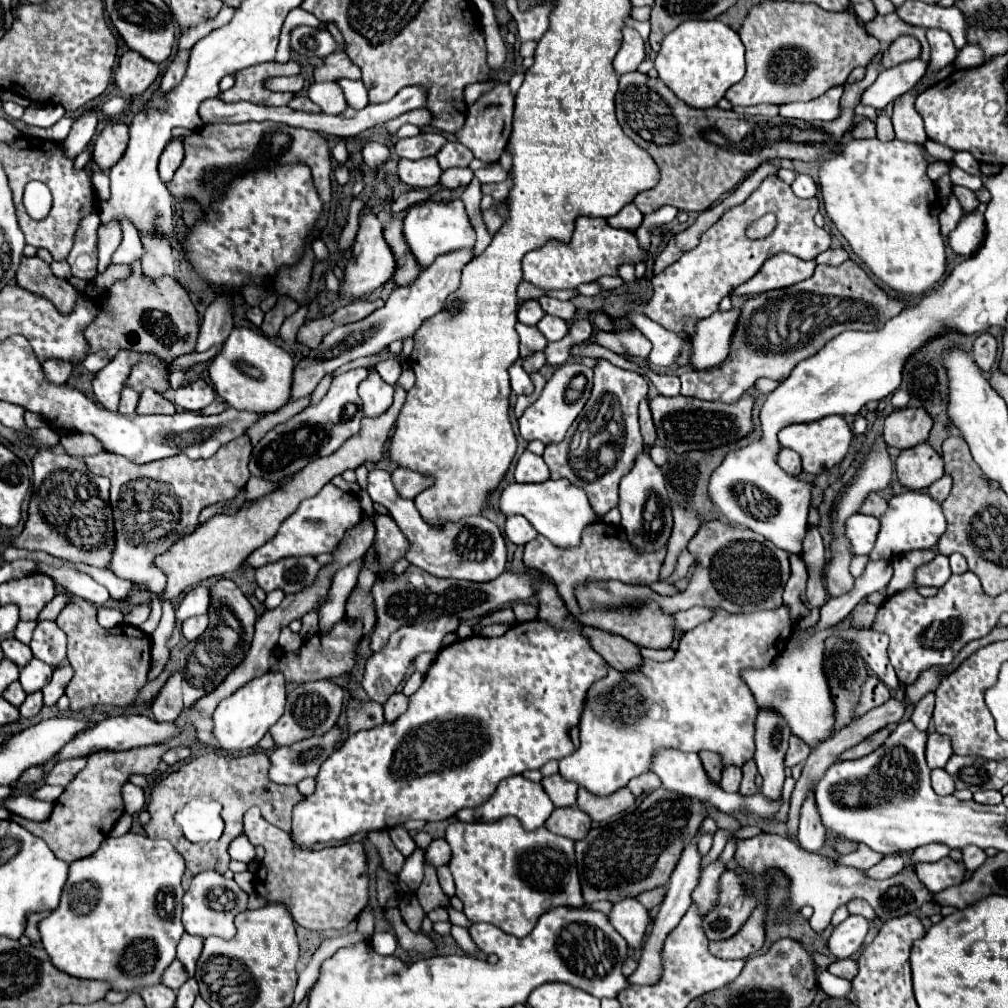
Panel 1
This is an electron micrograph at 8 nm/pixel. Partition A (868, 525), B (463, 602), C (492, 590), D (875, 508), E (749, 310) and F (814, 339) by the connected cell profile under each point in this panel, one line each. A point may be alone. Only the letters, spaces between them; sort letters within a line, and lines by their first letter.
A
B C
D
E F

